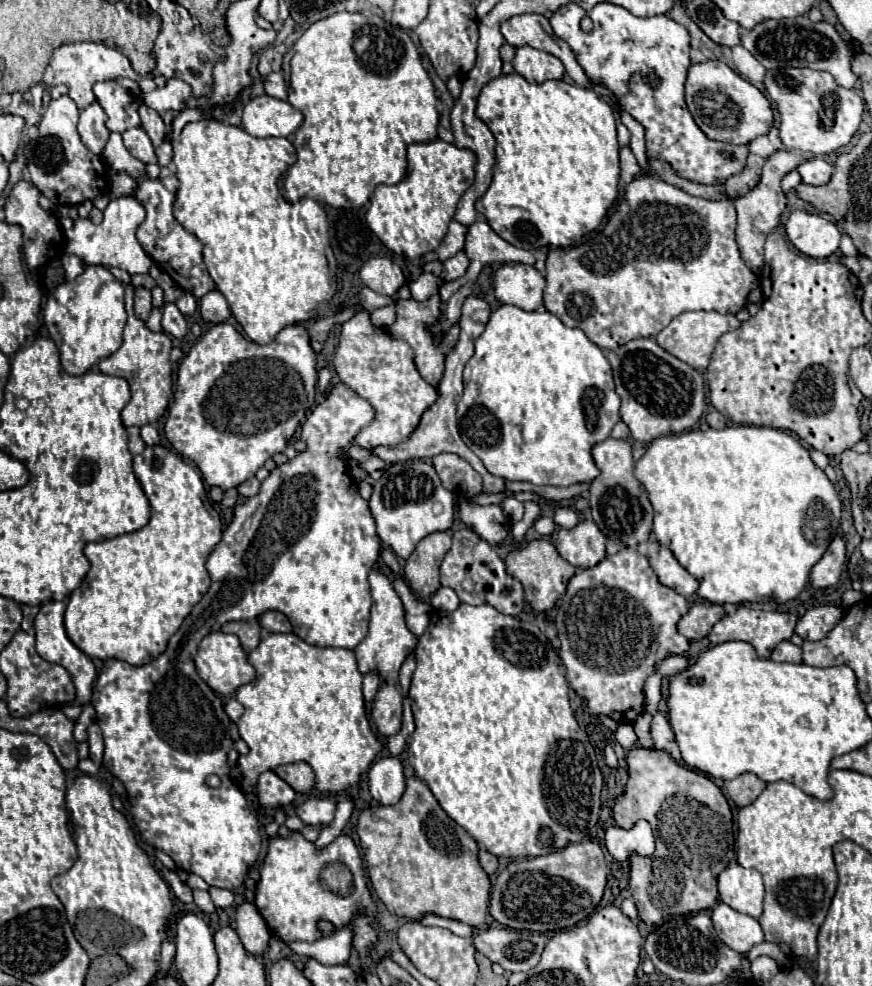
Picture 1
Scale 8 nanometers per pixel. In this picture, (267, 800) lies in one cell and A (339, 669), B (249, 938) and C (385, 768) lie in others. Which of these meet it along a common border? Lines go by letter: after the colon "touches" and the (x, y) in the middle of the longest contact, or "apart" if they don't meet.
A: touches (258, 778)
B: apart
C: apart

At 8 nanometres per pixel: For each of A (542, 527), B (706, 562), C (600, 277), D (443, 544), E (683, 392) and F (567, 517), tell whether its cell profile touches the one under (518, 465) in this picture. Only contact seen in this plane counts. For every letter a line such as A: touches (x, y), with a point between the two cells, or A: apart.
A: apart
B: apart
C: touches (574, 327)
D: apart
E: touches (614, 383)
F: apart

